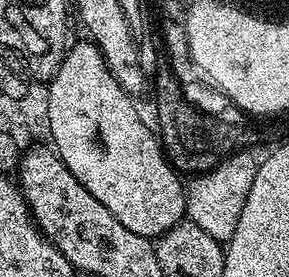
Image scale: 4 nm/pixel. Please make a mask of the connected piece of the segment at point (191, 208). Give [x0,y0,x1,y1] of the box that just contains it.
[185,151,259,243]

